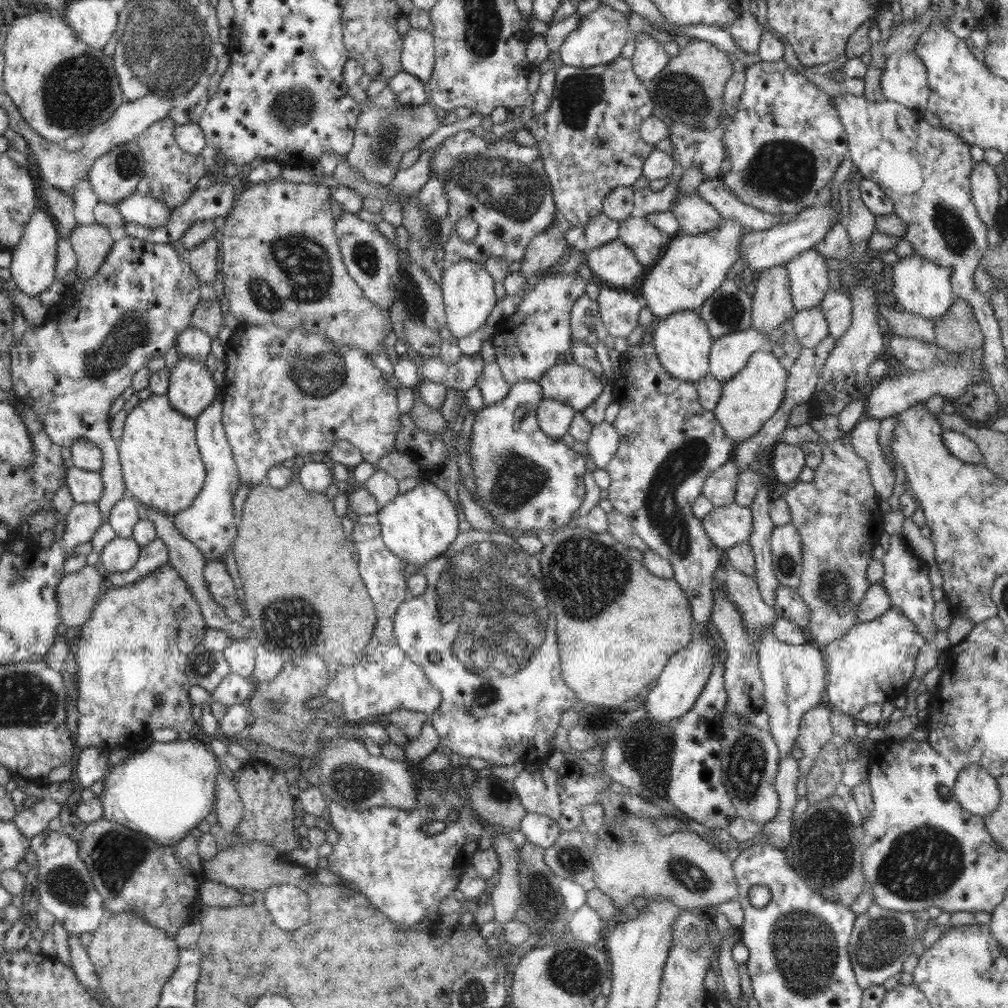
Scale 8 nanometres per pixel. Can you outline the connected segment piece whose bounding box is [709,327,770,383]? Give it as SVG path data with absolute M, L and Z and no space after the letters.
M750 327L713 340L709 354L709 373L722 383L747 365L753 352L768 348L770 334Z

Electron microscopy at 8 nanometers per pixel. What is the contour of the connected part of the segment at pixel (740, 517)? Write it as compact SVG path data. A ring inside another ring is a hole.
M733 503L714 507L701 518L704 532L723 552L738 543L747 542L751 533L751 510Z

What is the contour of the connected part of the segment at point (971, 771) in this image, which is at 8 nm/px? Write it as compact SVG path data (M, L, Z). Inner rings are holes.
M979 764L959 771L954 795L960 807L982 817L996 810L1001 798L997 780Z

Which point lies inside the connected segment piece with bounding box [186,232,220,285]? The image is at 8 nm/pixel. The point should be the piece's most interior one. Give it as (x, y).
(202, 260)

